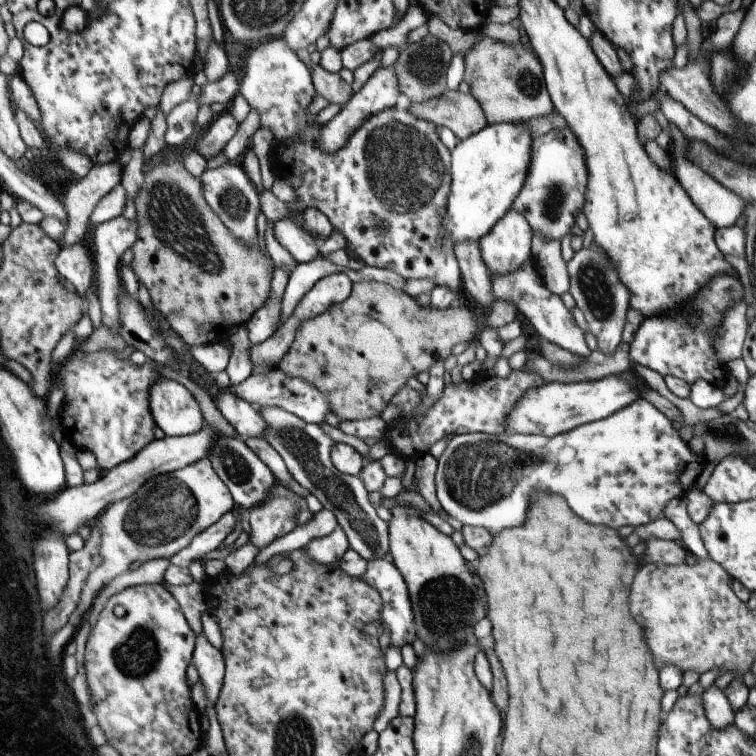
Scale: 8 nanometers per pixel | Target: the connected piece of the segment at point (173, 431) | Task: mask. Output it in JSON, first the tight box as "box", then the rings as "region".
{"box":[148,377,204,437],"region":[[[165,377],[148,386],[148,405],[154,426],[158,426],[165,437],[188,435],[204,424],[193,396],[183,385]]]}

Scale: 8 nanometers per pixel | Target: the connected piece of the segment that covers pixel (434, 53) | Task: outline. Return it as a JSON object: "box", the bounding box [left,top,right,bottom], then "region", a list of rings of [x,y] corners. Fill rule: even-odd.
{"box":[393,33,452,104],"region":[[[431,33],[416,43],[403,47],[398,51],[398,57],[393,63],[398,91],[407,96],[411,103],[423,104],[440,97],[446,89],[445,75],[451,57],[452,52],[447,43],[435,38]]]}

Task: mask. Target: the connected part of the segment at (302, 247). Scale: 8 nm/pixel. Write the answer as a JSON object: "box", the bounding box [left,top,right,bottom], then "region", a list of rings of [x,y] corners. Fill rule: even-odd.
{"box":[238,36,460,307],"region":[[[281,36],[269,39],[246,53],[244,76],[238,92],[250,110],[257,113],[258,126],[271,130],[269,163],[272,176],[286,182],[297,196],[295,202],[285,203],[288,215],[272,221],[272,232],[275,240],[298,263],[311,262],[319,256],[316,240],[309,236],[305,227],[294,221],[294,217],[302,214],[304,209],[312,208],[328,218],[332,230],[343,236],[344,248],[350,248],[365,265],[388,268],[404,279],[427,279],[432,280],[434,286],[451,287],[456,292],[456,300],[451,302],[451,307],[459,306],[460,270],[450,240],[442,229],[450,195],[450,150],[441,142],[432,122],[393,106],[372,113],[340,149],[332,153],[322,152],[316,145],[316,137],[323,125],[315,123],[316,115],[305,113],[305,108],[316,95],[315,89],[302,73],[295,52],[286,46]],[[380,219],[383,219],[382,229],[375,229]]]}

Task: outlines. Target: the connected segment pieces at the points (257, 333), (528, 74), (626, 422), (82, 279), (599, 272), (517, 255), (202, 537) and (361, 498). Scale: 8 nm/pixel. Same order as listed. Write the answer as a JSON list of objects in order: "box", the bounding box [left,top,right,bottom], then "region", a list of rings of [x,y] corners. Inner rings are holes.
[{"box":[245,268,288,345],"region":[[[275,268],[272,273],[267,298],[245,324],[248,339],[253,345],[267,340],[277,330],[279,324],[279,316],[281,316],[279,304],[288,274],[284,269]]]},{"box":[462,37,553,125],"region":[[[481,37],[480,42],[475,41],[464,54],[462,80],[467,83],[469,94],[479,103],[489,125],[523,123],[553,110],[545,90],[541,63],[520,43],[505,44],[490,37]]]},{"box":[434,397,704,536],"region":[[[637,397],[633,402],[619,408],[613,414],[607,415],[598,421],[593,421],[570,431],[556,434],[554,437],[546,437],[543,435],[508,435],[504,432],[498,435],[490,435],[483,433],[467,433],[464,435],[452,434],[446,448],[436,460],[436,471],[434,478],[435,496],[441,508],[448,516],[452,516],[455,520],[459,520],[462,525],[471,525],[481,527],[488,530],[493,536],[501,529],[511,528],[511,526],[519,526],[525,518],[525,510],[527,510],[527,502],[530,501],[530,496],[537,491],[549,492],[558,494],[565,498],[565,502],[569,504],[569,508],[583,518],[585,522],[591,524],[603,524],[609,528],[619,528],[619,526],[641,526],[645,523],[659,519],[662,516],[665,505],[671,500],[684,496],[693,485],[695,480],[704,468],[704,456],[700,453],[691,451],[687,442],[679,437],[679,433],[671,425],[671,421],[662,412],[659,412],[649,401]]]},{"box":[55,242,94,293],"region":[[[81,242],[63,247],[57,252],[55,265],[59,274],[74,287],[75,291],[83,293],[91,286],[94,263]]]},{"box":[566,241,630,353],"region":[[[591,241],[587,248],[576,250],[572,258],[566,262],[569,279],[569,294],[576,307],[583,314],[588,332],[595,336],[597,350],[612,353],[621,342],[621,330],[625,324],[625,312],[629,308],[630,294],[627,287],[620,281],[616,266],[610,258]]]},{"box":[478,207,532,273],"region":[[[509,207],[507,212],[495,221],[495,224],[484,234],[478,243],[480,255],[489,273],[510,273],[523,264],[531,256],[530,242],[532,232],[529,223],[515,209]]]},{"box":[168,512,235,567],"region":[[[226,512],[219,520],[211,523],[211,526],[198,532],[185,548],[171,555],[168,558],[170,564],[188,567],[193,558],[201,560],[207,552],[215,550],[221,544],[225,536],[233,530],[233,526],[235,526],[235,520],[232,512]]]},{"box":[257,407,389,563],"region":[[[259,407],[257,412],[264,420],[262,437],[279,454],[293,480],[303,486],[308,494],[315,496],[323,509],[333,513],[345,533],[348,548],[357,552],[367,563],[381,560],[389,552],[388,524],[377,517],[361,479],[344,475],[331,464],[329,453],[334,442],[316,424],[306,423],[282,408]]]}]

